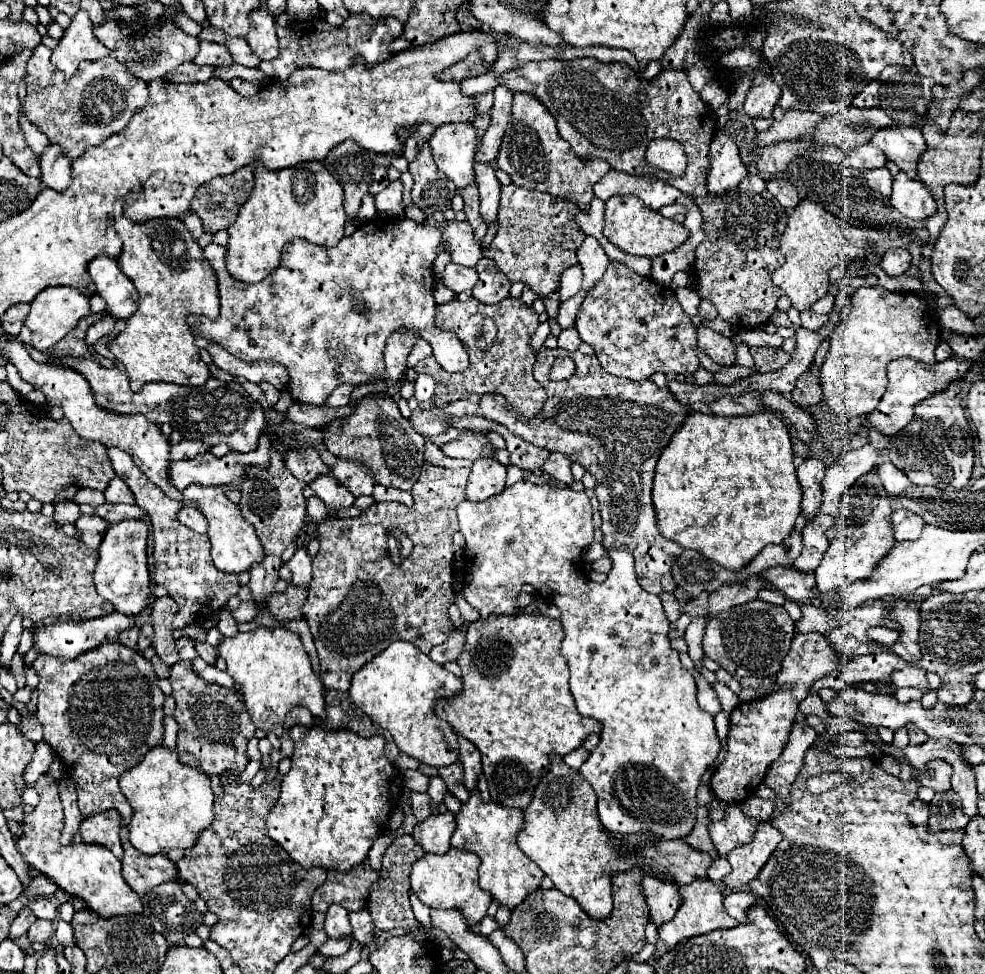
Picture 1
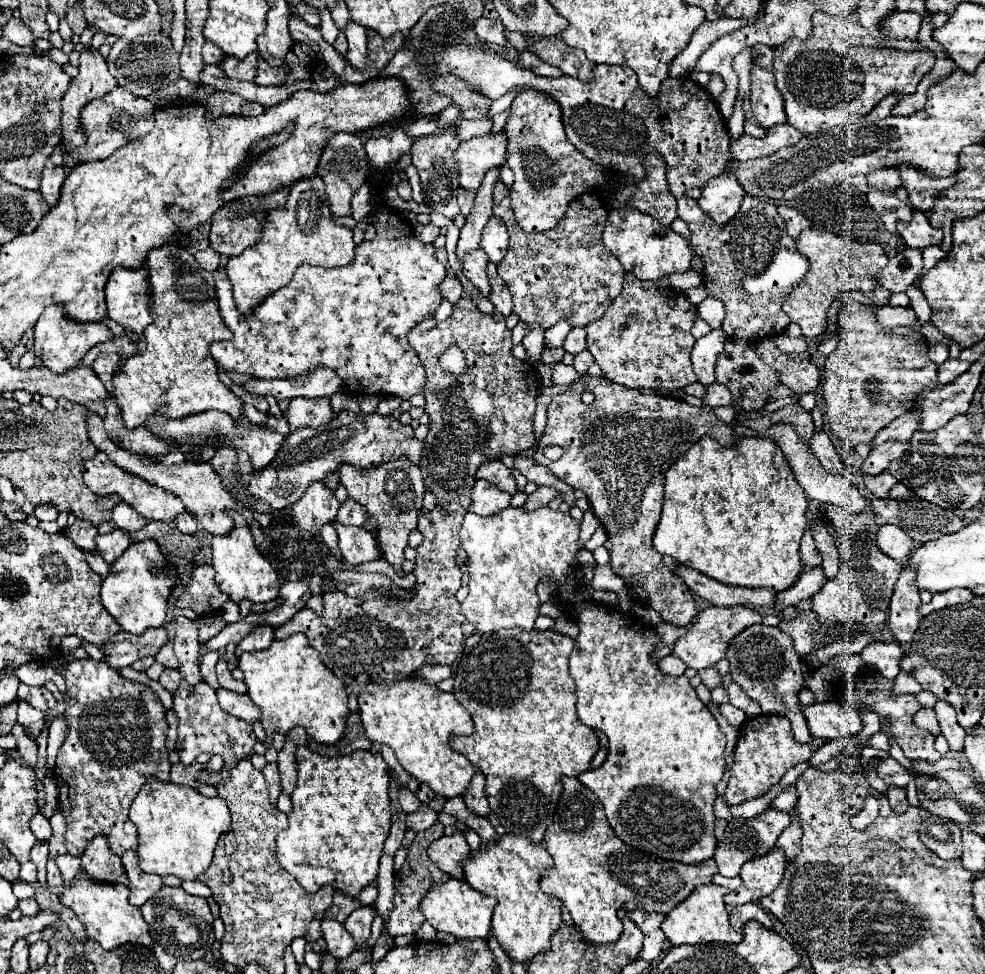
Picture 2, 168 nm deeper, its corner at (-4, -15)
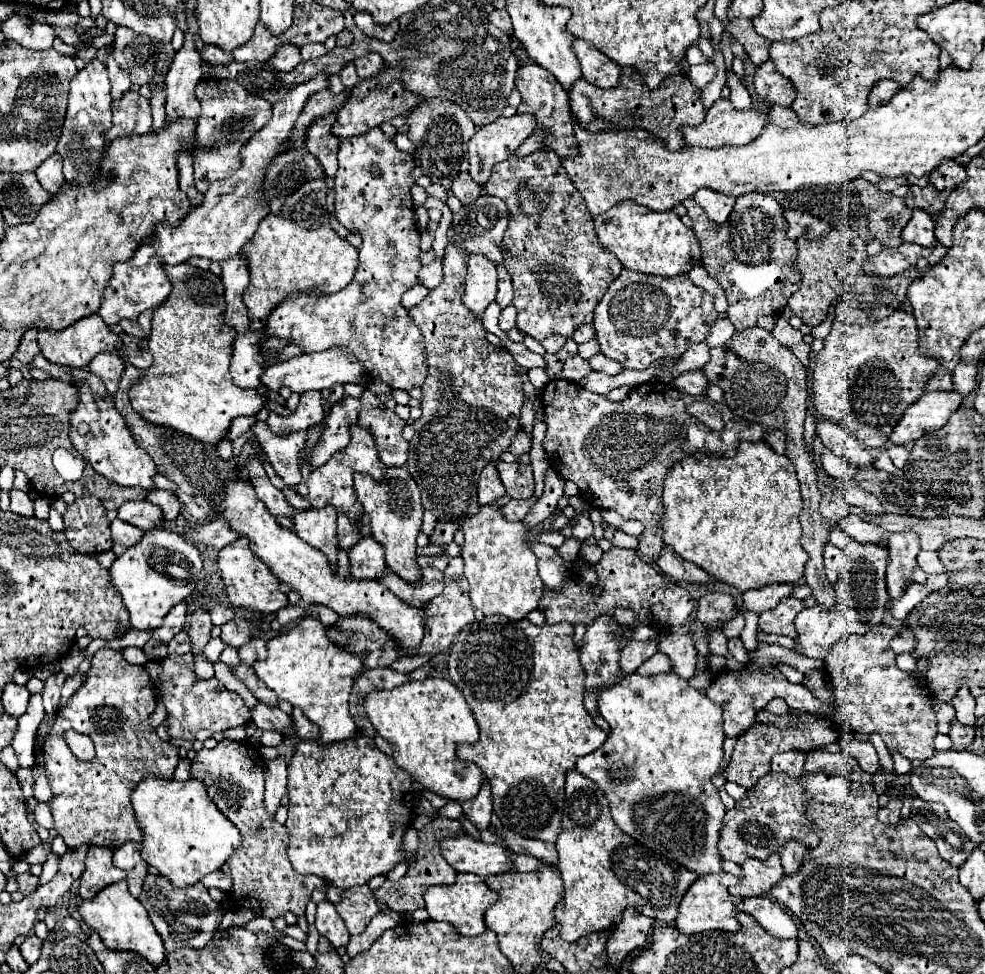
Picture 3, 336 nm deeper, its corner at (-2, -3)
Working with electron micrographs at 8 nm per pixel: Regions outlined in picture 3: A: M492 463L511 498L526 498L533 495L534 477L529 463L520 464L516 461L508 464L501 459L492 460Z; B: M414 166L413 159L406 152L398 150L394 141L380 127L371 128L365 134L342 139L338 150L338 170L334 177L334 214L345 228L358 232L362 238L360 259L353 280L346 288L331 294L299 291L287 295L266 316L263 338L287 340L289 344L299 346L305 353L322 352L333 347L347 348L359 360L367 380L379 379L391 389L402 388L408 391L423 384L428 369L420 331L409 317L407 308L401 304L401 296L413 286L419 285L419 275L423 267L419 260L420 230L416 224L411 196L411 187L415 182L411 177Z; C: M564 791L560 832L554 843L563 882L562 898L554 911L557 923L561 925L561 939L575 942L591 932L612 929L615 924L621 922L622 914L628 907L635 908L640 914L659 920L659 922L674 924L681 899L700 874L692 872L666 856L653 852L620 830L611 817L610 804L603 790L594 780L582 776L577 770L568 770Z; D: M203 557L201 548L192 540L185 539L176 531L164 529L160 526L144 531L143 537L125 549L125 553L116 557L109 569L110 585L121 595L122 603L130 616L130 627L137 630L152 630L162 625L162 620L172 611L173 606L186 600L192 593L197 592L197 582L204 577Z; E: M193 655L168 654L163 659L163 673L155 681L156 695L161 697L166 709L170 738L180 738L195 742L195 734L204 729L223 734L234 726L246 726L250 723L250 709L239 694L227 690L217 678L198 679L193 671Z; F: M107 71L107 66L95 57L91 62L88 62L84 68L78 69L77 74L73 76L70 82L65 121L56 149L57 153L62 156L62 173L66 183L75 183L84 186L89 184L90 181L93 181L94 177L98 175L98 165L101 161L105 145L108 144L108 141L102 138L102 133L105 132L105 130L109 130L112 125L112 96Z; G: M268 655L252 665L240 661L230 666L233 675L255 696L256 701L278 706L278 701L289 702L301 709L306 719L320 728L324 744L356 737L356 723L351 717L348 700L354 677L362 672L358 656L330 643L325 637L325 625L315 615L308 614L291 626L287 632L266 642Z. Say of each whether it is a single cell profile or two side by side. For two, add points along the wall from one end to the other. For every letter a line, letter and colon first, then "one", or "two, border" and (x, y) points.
A: one
B: one
C: one
D: one
E: one
F: one
G: two, border (252, 665), (254, 673), (274, 693), (278, 700)

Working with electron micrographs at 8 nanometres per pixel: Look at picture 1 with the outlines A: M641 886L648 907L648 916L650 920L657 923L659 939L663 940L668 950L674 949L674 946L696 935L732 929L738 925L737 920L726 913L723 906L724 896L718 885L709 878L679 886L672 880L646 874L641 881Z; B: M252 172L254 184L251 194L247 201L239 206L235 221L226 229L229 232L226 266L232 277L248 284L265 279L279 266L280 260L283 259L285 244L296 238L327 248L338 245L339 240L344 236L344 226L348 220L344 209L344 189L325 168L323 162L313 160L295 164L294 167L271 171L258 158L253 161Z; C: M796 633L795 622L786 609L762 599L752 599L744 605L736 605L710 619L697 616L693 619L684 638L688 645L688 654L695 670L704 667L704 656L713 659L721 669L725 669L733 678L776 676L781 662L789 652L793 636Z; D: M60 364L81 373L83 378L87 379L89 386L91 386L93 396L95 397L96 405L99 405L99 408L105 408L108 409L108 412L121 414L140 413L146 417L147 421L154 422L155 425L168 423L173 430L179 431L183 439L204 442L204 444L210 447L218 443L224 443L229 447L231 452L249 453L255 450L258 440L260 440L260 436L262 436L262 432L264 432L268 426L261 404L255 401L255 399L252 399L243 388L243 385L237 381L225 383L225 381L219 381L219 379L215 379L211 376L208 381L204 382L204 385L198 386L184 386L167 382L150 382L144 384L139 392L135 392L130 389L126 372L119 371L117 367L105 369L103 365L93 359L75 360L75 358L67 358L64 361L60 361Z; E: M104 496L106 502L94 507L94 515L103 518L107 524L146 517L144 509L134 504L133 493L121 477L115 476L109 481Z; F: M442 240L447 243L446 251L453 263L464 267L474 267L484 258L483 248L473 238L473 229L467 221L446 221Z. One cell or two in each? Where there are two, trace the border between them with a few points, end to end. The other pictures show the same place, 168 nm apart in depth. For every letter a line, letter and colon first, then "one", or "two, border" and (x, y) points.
A: two, border (680, 886), (678, 888), (678, 892), (681, 895), (680, 904), (673, 915), (658, 926)
B: one
C: two, border (707, 619), (701, 640), (701, 648), (704, 655)
D: one
E: two, border (106, 502), (120, 503), (133, 504)
F: one

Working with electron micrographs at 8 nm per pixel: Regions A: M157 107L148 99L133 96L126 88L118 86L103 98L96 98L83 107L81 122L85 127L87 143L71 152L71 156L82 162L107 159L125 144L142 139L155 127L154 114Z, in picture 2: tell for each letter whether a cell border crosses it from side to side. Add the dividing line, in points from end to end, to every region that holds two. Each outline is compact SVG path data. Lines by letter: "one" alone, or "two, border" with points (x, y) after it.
A: one

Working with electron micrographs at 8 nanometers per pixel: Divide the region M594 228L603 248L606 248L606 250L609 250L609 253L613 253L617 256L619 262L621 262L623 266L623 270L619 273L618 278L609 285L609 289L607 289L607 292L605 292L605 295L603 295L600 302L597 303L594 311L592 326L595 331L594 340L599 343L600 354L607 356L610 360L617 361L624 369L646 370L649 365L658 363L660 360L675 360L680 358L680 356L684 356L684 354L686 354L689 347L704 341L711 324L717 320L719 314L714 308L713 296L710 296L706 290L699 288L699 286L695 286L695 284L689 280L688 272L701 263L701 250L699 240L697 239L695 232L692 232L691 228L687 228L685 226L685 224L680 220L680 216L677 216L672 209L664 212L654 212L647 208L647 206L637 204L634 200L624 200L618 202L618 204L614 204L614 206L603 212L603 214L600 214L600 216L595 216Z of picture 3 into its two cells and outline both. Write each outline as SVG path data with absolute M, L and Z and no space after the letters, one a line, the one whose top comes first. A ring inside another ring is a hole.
M624 200L595 216L594 228L603 248L617 256L623 268L629 271L669 278L688 273L701 263L695 232L687 228L672 209L654 212L634 200Z
M621 270L618 278L609 285L594 311L592 326L594 340L599 343L600 354L617 361L627 370L646 370L649 365L664 359L677 359L684 356L689 347L705 340L709 328L719 314L714 308L713 296L706 290L695 286L689 280L688 273L677 274L669 278L660 278L650 274Z

